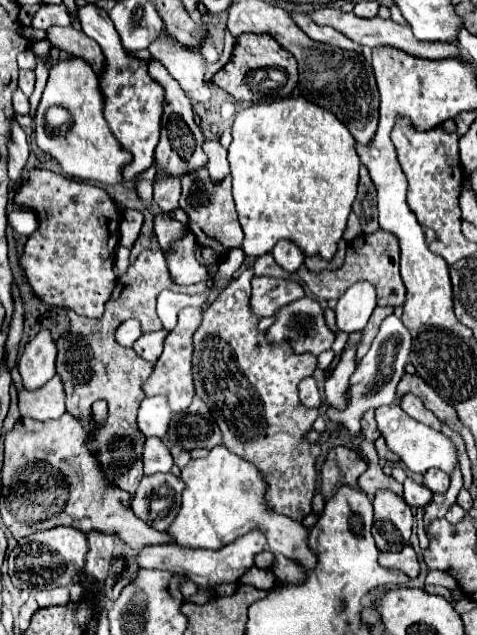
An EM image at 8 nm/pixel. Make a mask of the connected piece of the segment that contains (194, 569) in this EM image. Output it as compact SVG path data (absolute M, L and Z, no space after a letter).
M253 528L245 536L237 538L235 542L227 544L221 550L201 550L201 548L177 548L177 546L147 546L137 552L137 564L141 568L165 568L177 574L189 576L199 588L215 588L219 584L237 582L243 574L247 574L253 568L253 558L263 552L267 546L267 536L259 528Z

